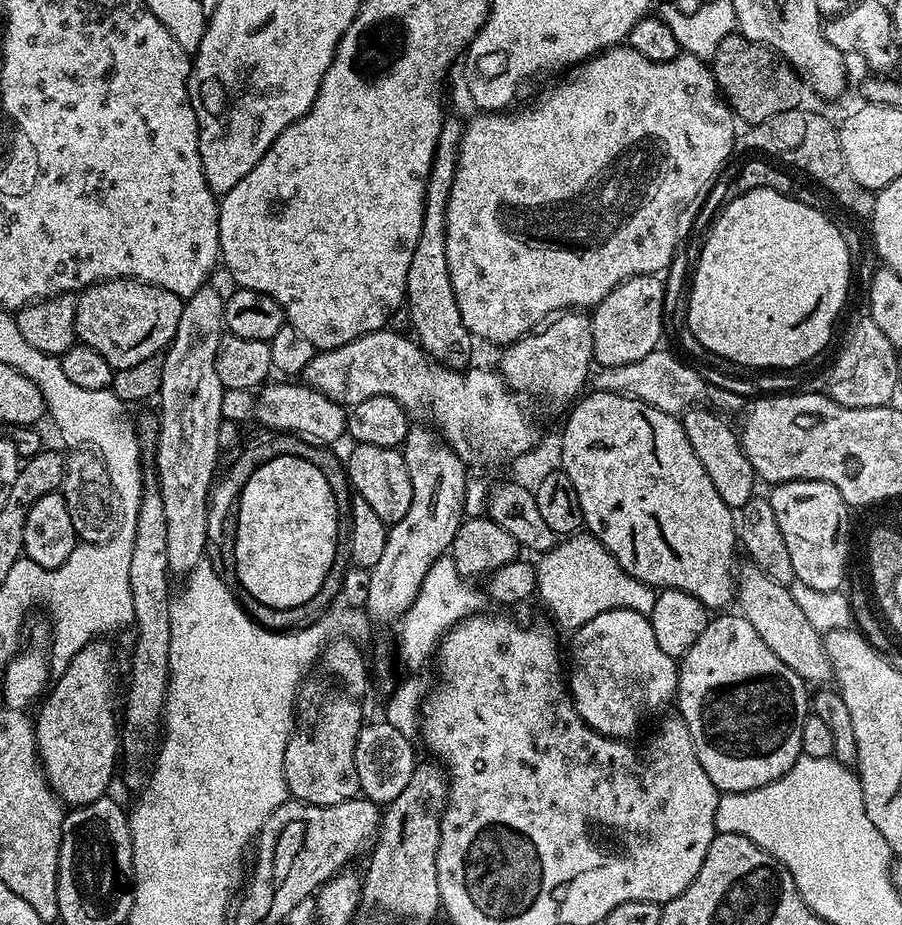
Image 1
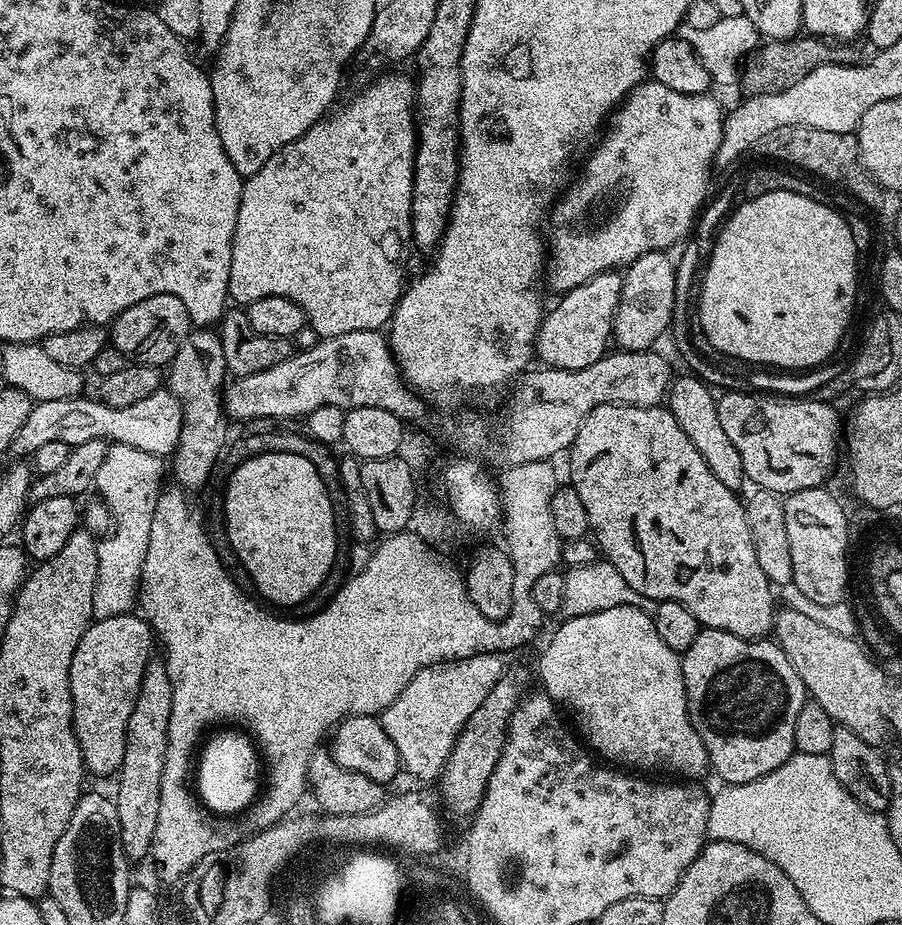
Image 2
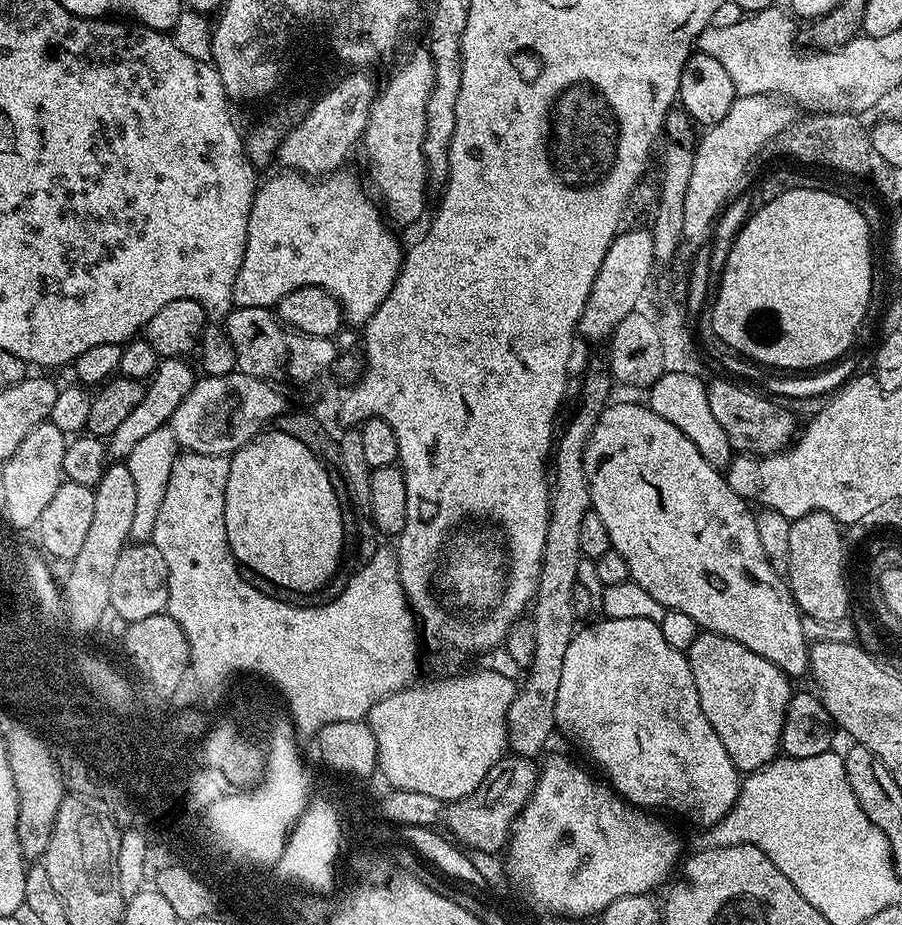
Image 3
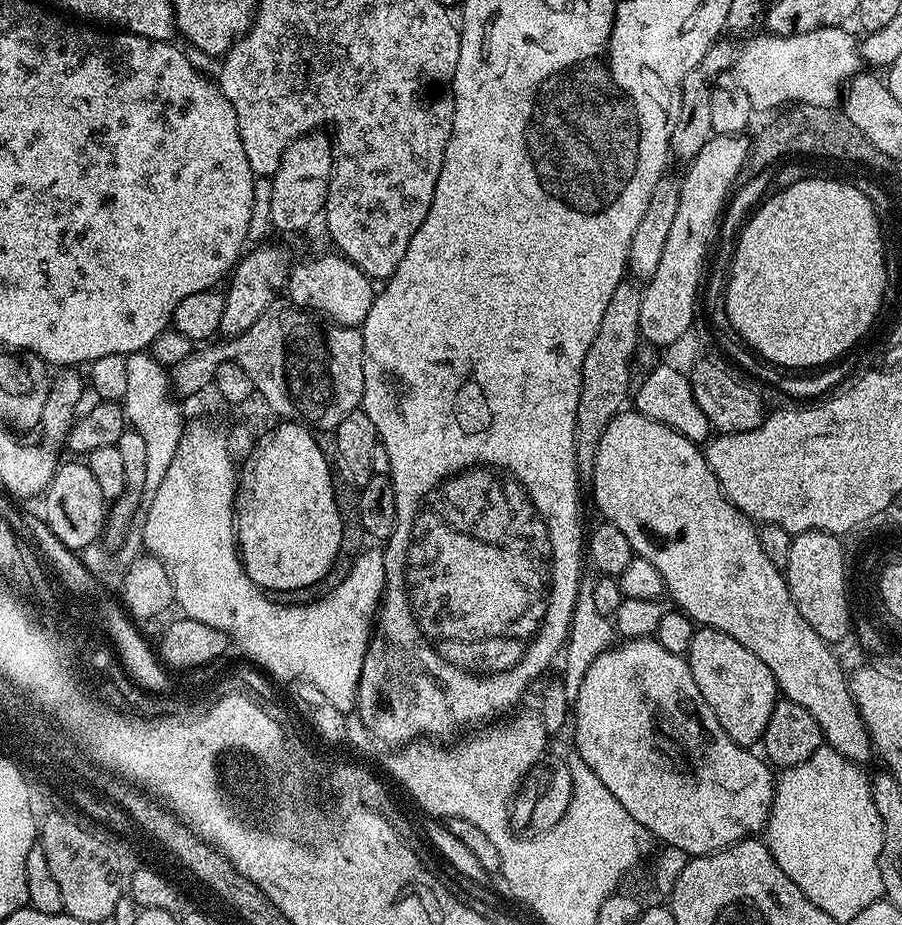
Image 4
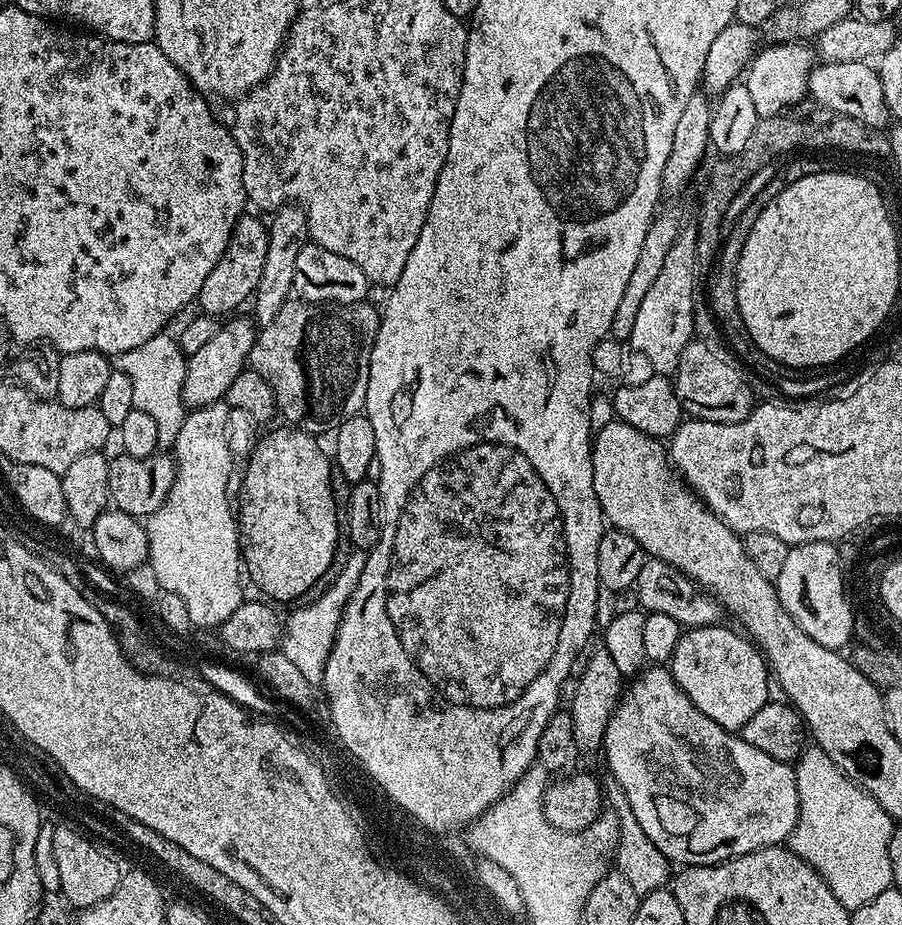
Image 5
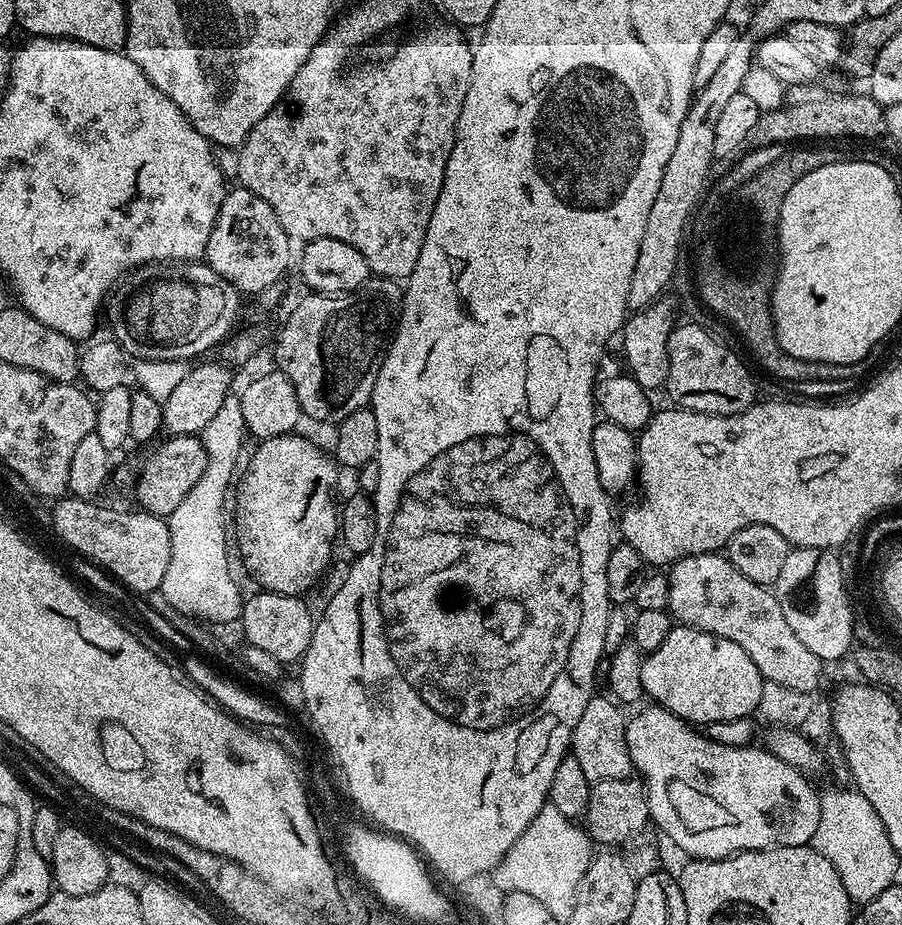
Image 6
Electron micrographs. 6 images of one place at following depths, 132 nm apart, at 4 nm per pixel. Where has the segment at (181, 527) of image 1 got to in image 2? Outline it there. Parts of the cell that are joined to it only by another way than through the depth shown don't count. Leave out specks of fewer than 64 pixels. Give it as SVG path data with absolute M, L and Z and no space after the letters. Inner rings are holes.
M208 326L197 327L188 333L182 346L178 346L171 365L167 369L166 387L169 392L176 395L176 400L180 403L180 409L184 415L180 440L170 460L170 472L171 475L172 472L176 475L175 483L185 490L200 488L211 478L212 467L215 466L224 443L226 443L225 448L229 443L230 420L226 415L222 395L226 388L224 376L228 375L221 333Z

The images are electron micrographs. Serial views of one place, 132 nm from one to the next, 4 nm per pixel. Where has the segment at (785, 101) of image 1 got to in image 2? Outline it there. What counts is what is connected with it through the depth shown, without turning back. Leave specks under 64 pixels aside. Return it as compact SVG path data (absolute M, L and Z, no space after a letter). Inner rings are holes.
M797 34L788 40L765 39L751 55L745 57L740 68L740 86L743 86L747 95L761 96L762 94L781 92L790 86L794 86L794 82L798 82L801 78L806 78L806 74L810 74L810 70L814 70L818 66L845 63L846 56L840 48L843 47L839 43L807 34Z

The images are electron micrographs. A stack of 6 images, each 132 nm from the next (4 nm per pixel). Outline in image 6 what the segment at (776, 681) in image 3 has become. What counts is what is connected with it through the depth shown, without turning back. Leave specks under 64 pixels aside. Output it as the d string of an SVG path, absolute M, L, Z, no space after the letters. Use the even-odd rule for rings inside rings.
M673 626L670 634L666 634L666 642L662 642L658 650L645 655L642 666L642 686L645 697L659 707L678 714L693 726L707 726L714 722L752 716L759 706L764 681L758 666L751 661L750 655L742 650L738 643L685 626Z

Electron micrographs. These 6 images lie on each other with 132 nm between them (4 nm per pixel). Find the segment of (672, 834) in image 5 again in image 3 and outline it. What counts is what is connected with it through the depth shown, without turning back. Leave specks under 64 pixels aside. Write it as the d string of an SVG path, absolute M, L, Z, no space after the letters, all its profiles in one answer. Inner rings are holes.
M600 618L597 624L583 628L573 635L570 646L566 646L566 658L562 658L558 702L554 702L556 728L580 744L605 772L607 783L629 804L645 810L669 808L681 812L696 826L717 824L738 798L742 773L730 762L722 738L714 734L714 726L702 714L687 655L674 650L659 624L650 618Z

